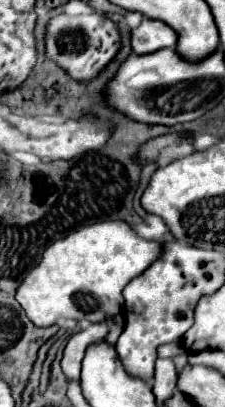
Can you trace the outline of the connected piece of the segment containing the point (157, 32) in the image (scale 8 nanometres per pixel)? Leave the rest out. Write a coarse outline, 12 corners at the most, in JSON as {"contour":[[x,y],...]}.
{"contour":[[149,19],[131,29],[137,55],[173,47],[177,35]]}

